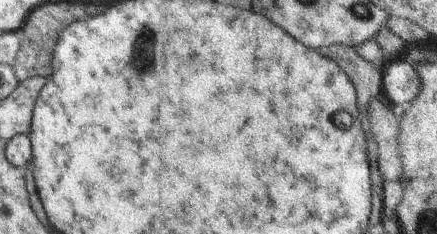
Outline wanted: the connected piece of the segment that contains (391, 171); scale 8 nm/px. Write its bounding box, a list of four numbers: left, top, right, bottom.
[370,101,406,177]

